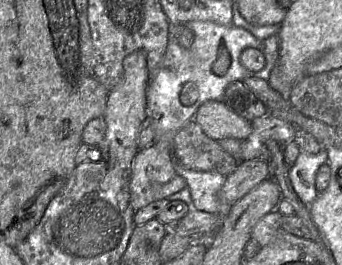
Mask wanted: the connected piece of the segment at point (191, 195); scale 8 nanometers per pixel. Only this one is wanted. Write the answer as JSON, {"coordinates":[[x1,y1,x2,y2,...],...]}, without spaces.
{"coordinates":[[175,161,174,169,176,174,186,181,187,186,170,195,167,198,169,202,184,201,190,206,190,210,205,211,219,216,228,214,230,206,220,198,220,190,227,176,186,169]]}

